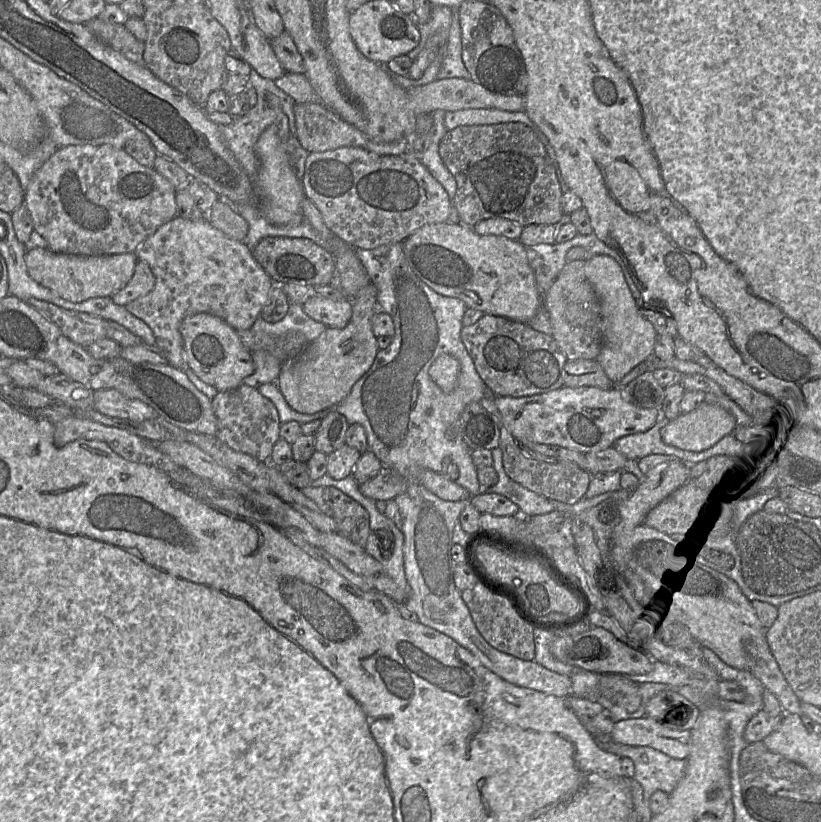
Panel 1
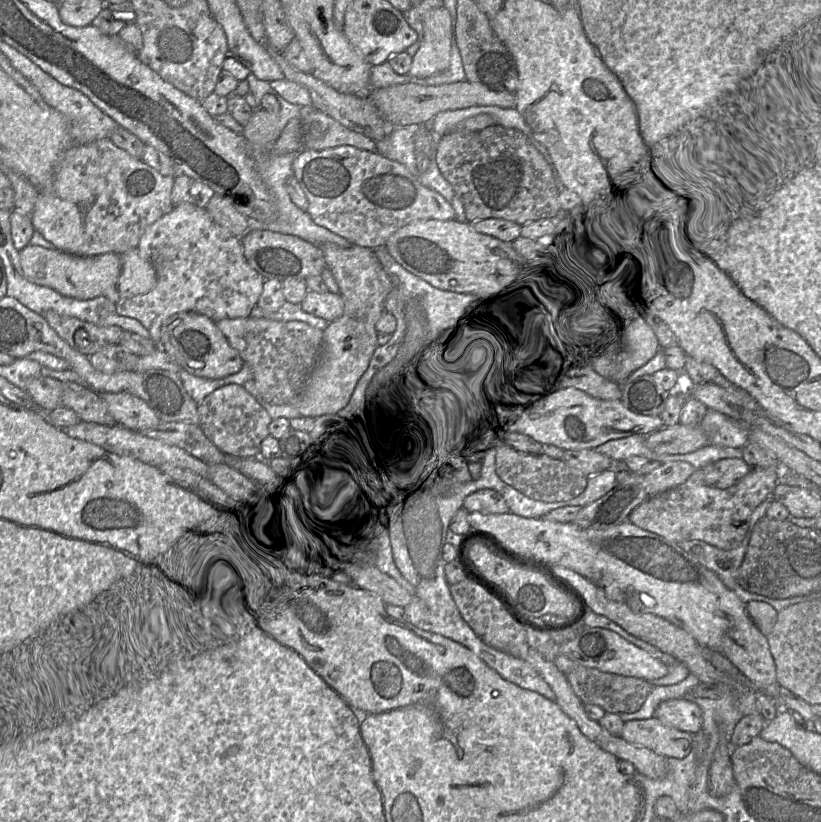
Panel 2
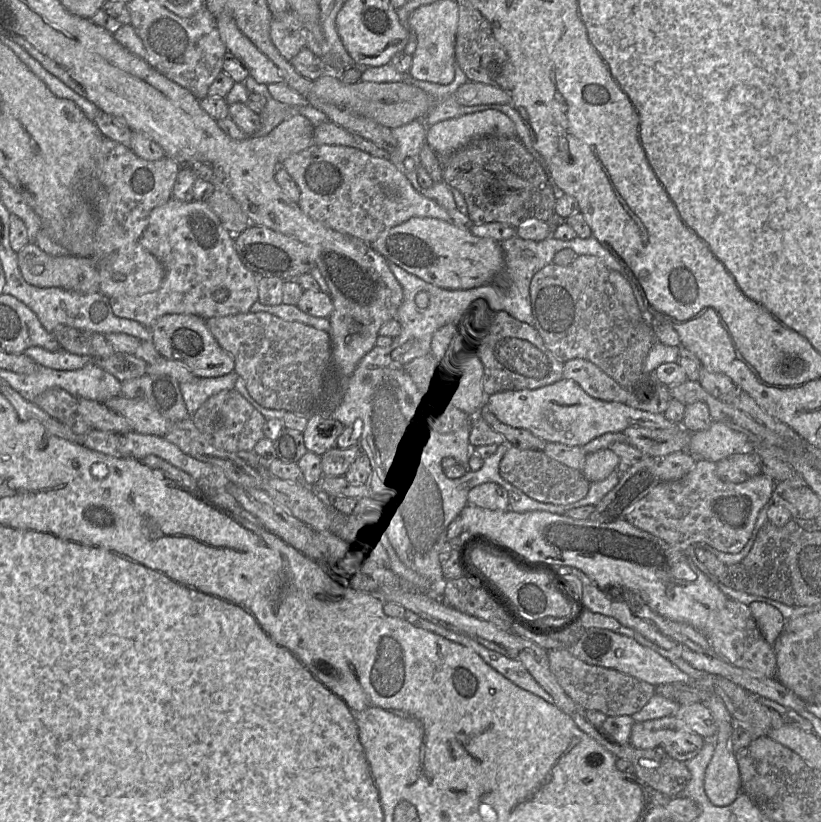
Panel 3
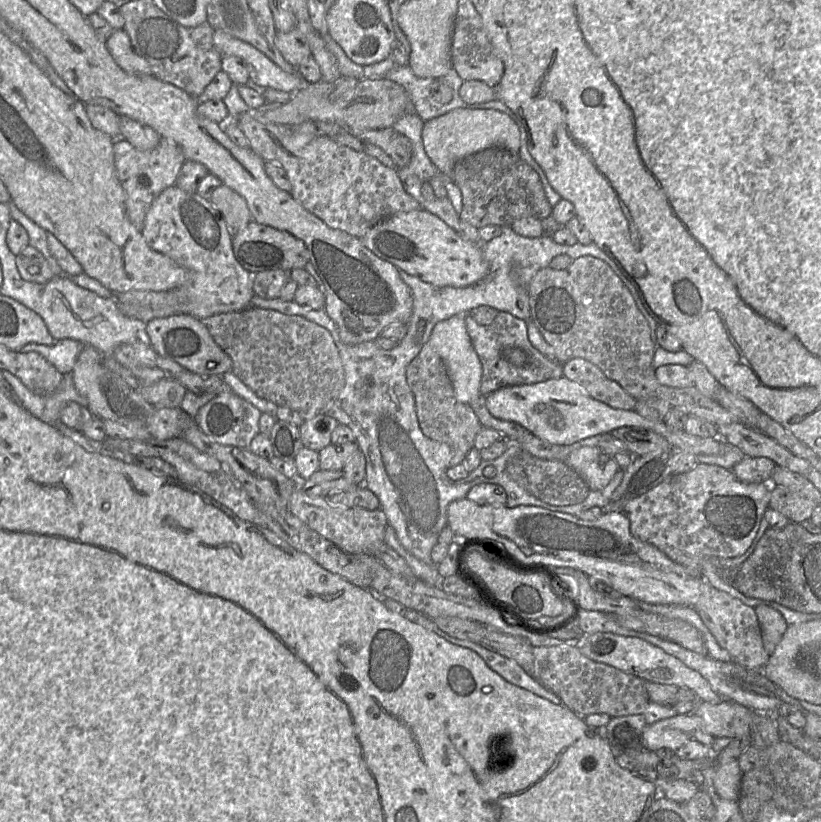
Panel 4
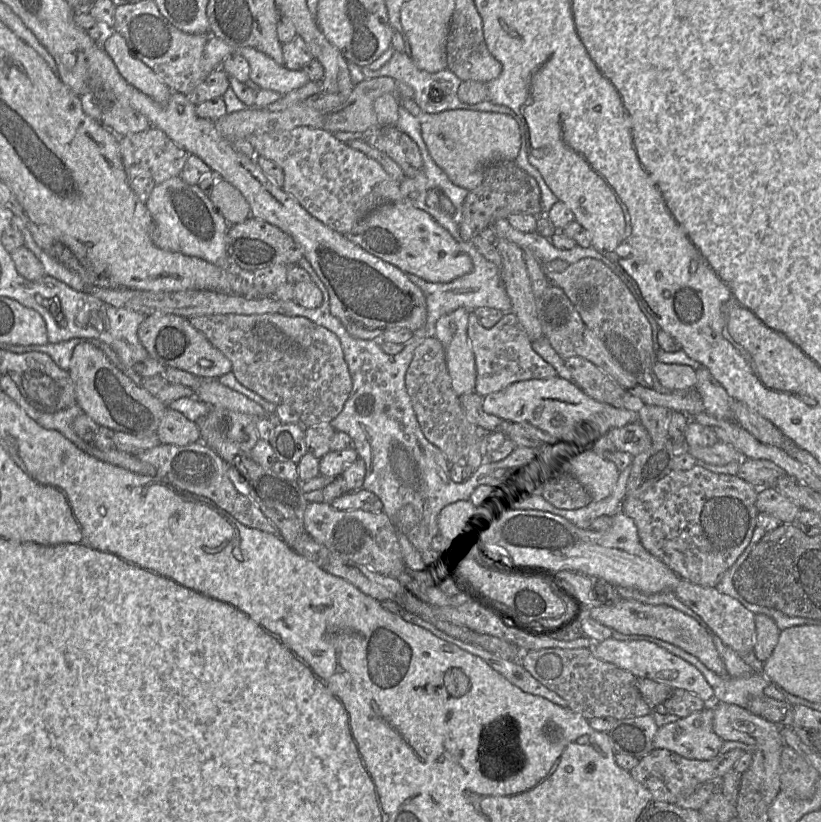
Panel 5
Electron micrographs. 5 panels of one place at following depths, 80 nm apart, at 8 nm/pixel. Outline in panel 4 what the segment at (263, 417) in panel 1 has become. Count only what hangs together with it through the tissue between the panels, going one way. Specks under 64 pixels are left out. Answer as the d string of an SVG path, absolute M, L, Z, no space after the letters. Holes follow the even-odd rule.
M233 392L217 394L202 406L193 418L197 427L212 441L223 445L249 449L252 440L260 433L259 420L262 412Z

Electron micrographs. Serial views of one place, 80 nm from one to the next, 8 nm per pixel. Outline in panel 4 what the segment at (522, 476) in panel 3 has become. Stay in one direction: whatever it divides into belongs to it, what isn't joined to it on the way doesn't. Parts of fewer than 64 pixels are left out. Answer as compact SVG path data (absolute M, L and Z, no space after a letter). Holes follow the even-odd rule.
M525 450L518 451L507 463L506 472L536 498L554 506L570 506L583 502L589 488L584 480L563 461L540 459Z

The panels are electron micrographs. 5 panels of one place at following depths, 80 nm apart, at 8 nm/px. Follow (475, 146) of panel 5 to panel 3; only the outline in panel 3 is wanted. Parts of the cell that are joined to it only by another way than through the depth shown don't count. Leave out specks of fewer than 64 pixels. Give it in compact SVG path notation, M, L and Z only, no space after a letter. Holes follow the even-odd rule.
M485 110L427 126L425 141L440 158L443 158L484 136L515 138L515 126L502 112Z

